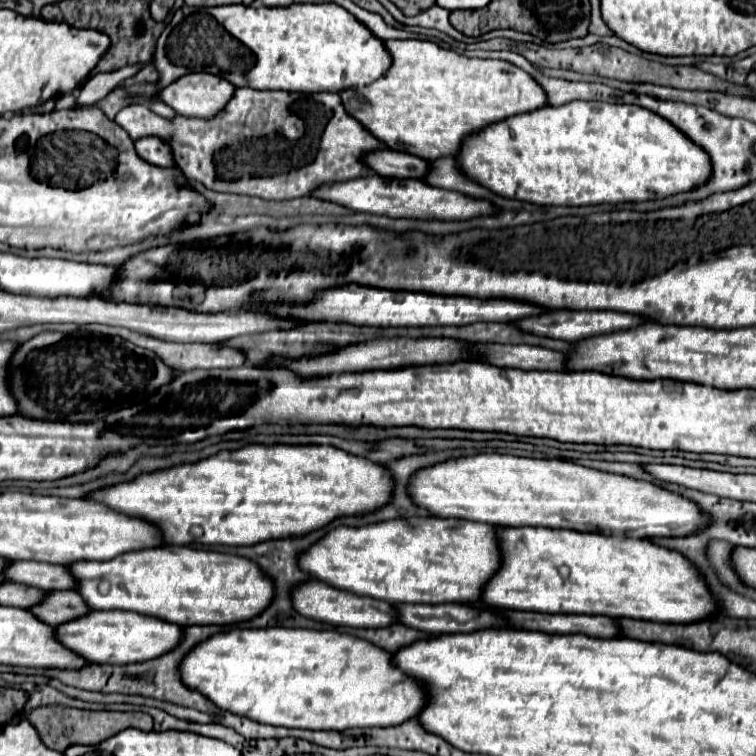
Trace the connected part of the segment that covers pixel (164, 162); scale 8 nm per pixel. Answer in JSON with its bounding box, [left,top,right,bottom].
[135,136,173,168]

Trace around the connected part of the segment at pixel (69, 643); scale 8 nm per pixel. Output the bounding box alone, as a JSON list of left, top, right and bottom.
[57,610,183,664]

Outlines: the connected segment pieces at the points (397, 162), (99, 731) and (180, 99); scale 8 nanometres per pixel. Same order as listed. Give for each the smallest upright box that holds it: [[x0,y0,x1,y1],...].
[[365,148,429,178],[25,706,153,752],[161,72,235,118]]

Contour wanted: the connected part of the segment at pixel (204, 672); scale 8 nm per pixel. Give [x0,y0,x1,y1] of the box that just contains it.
[181,628,425,732]

